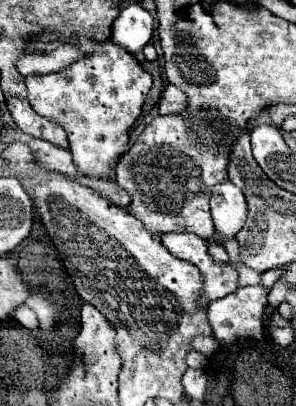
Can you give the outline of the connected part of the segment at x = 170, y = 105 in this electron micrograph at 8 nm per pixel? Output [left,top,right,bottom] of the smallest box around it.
[158,86,188,114]

